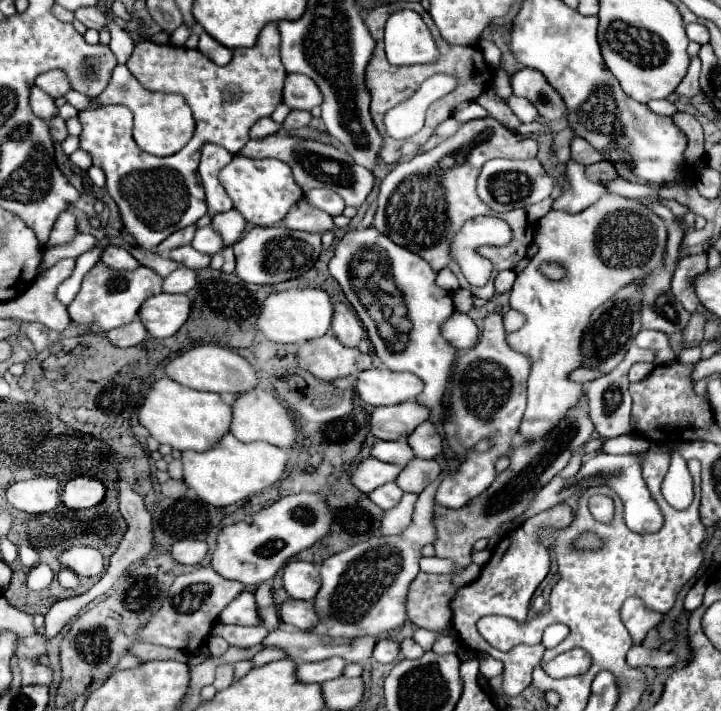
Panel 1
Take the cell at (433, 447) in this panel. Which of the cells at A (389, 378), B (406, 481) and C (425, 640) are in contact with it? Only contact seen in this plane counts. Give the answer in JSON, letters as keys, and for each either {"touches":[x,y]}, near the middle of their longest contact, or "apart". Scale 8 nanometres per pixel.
{"A":"apart","B":{"touches":[424,458]},"C":"apart"}

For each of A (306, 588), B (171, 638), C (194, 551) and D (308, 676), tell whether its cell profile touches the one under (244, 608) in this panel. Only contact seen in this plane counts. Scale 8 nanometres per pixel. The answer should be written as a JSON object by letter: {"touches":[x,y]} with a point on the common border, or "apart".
{"A":"apart","B":{"touches":[228,604]},"C":"apart","D":"apart"}

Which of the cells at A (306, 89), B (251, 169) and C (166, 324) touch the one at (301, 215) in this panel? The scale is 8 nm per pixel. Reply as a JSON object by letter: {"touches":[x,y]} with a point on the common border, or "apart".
{"A":"apart","B":{"touches":[291,207]},"C":"apart"}

